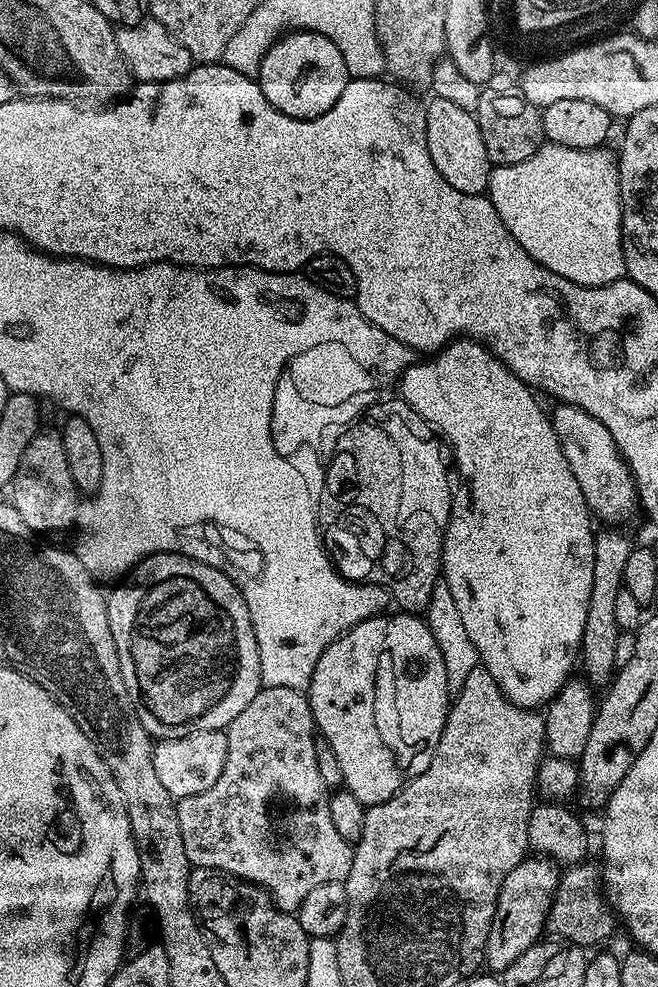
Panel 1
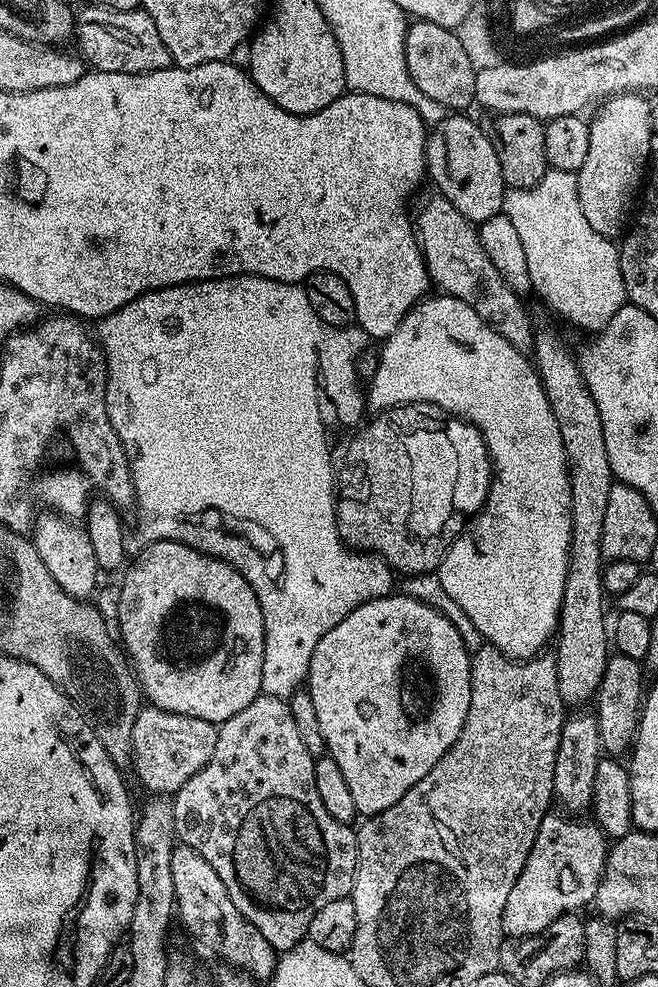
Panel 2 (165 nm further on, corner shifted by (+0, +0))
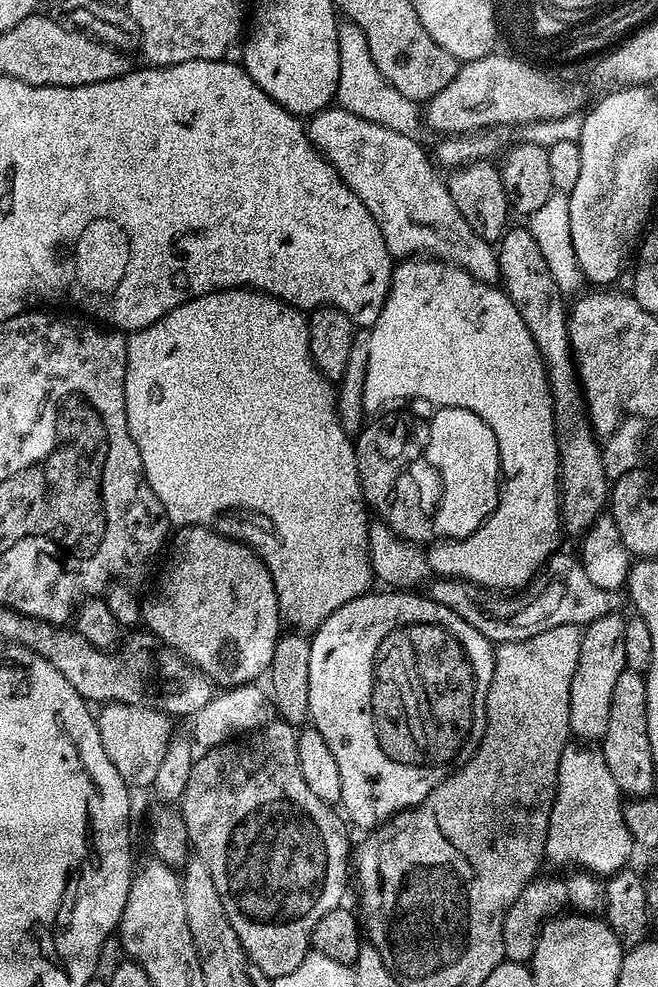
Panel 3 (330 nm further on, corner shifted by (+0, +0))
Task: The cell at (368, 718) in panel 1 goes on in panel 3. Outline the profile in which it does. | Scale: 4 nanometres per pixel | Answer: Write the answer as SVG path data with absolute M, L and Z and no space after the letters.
M408 590L380 591L384 592L373 591L371 594L365 594L354 598L350 602L346 602L346 606L333 608L330 618L326 618L326 622L322 622L322 626L317 628L310 636L312 642L310 646L310 724L311 727L318 730L318 734L322 734L322 738L326 738L326 746L330 746L330 754L334 754L334 762L338 762L338 774L342 777L342 798L340 799L340 804L342 805L343 815L349 821L352 819L358 827L364 828L363 830L371 830L383 824L384 821L390 819L396 813L402 812L406 808L413 808L415 804L421 804L443 782L445 776L453 771L454 765L457 763L456 755L463 750L464 743L468 740L468 735L472 732L472 740L476 742L480 741L484 733L484 727L486 726L486 694L490 690L490 678L494 674L494 658L496 657L494 645L491 640L487 640L482 634L478 634L478 630L474 630L474 626L470 626L470 622L462 622L462 618L458 618L458 614L446 610L446 606L438 606L438 602L429 600L427 595L420 594L420 596L412 596L416 594Z

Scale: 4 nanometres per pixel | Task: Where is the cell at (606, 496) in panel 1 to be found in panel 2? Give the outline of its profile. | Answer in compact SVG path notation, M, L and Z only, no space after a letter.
M445 196L432 197L414 212L414 231L420 253L424 255L424 265L428 268L428 279L436 284L445 296L465 300L486 321L496 333L501 334L519 353L529 357L535 351L535 327L521 302L521 295L513 290L498 274L498 266L490 262L480 241L477 225L472 224L454 210Z

